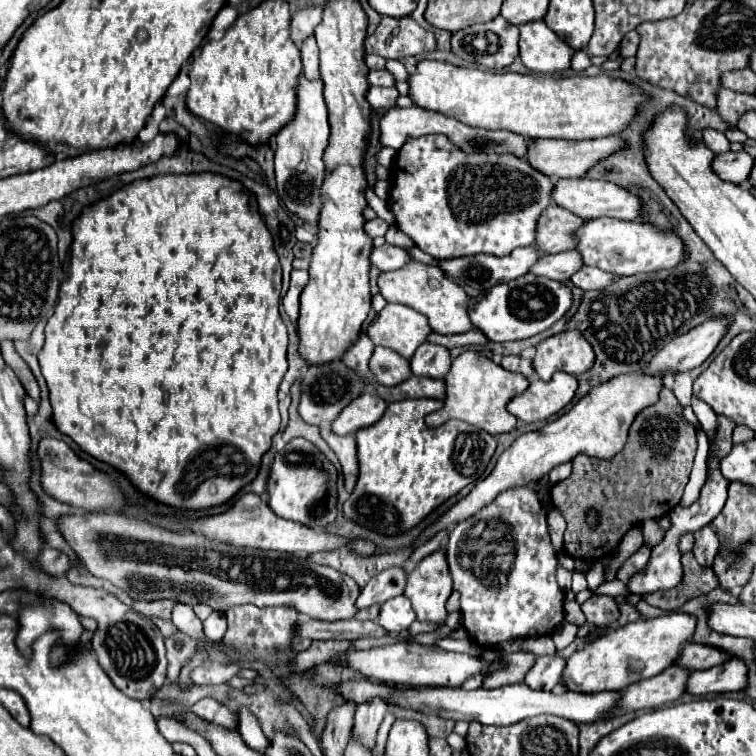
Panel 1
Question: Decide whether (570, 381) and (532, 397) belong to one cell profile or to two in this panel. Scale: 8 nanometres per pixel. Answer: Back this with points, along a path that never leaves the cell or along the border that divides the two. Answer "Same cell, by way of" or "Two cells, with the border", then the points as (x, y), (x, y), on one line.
Same cell, by way of (540, 397)

